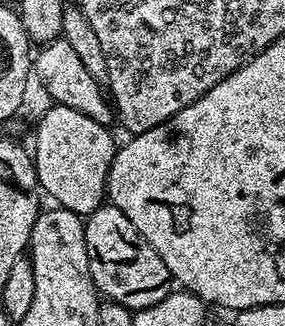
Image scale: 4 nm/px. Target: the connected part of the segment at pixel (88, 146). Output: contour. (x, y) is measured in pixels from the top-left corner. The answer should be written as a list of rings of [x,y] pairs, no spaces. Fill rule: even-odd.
[[[62,103],[49,105],[37,123],[37,136],[31,143],[33,164],[37,166],[37,182],[40,190],[53,198],[52,202],[59,207],[66,207],[76,215],[88,217],[92,211],[99,209],[106,202],[107,177],[111,169],[111,161],[115,150],[113,135],[106,124],[87,117],[79,109],[71,109]]]

